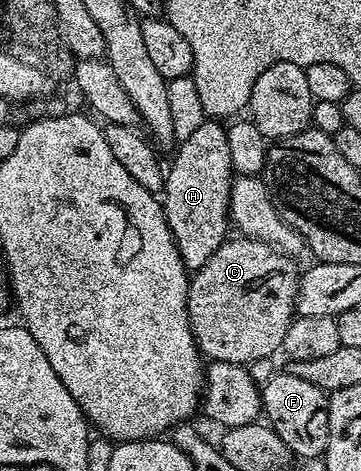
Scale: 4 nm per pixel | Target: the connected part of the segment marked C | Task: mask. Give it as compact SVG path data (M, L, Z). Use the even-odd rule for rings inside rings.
M228 237L200 270L190 275L187 315L195 344L204 359L247 366L255 361L270 359L282 351L285 332L289 332L289 324L296 317L295 297L301 270L295 267L296 259L292 255L255 238L236 237Z

